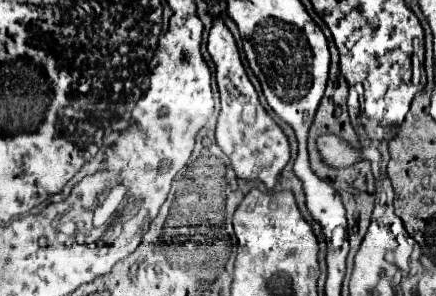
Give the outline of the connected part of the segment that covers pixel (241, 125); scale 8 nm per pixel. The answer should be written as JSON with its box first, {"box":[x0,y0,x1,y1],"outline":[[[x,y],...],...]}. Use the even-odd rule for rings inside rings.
{"box":[208,18,290,190],"outline":[[[214,18],[212,22],[212,30],[208,36],[208,52],[216,64],[216,82],[220,90],[220,102],[222,102],[222,110],[220,110],[218,126],[216,126],[216,142],[222,148],[222,152],[230,158],[232,168],[238,178],[260,180],[264,182],[268,190],[272,190],[278,182],[282,168],[290,159],[290,144],[282,128],[260,106],[252,84],[248,84],[248,76],[240,62],[236,40],[226,28],[226,24],[222,22],[222,18]],[[246,104],[252,104],[256,108],[256,120],[252,124],[246,124],[242,120],[242,108]]]}

